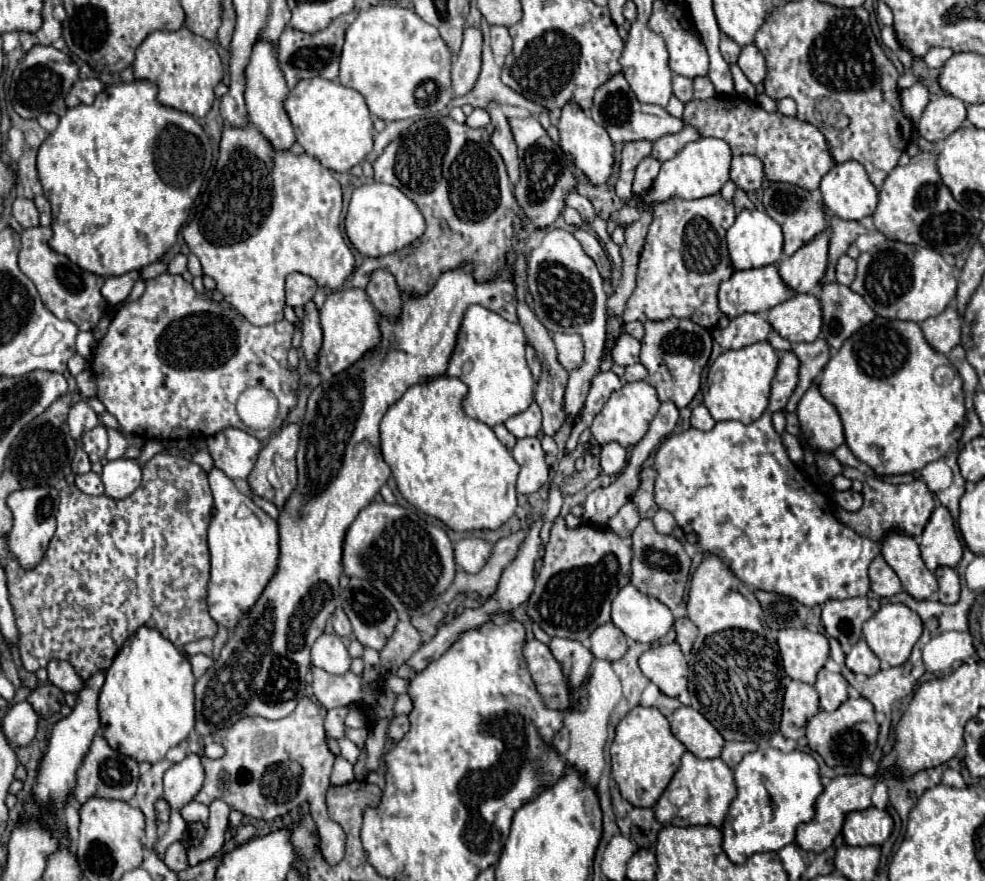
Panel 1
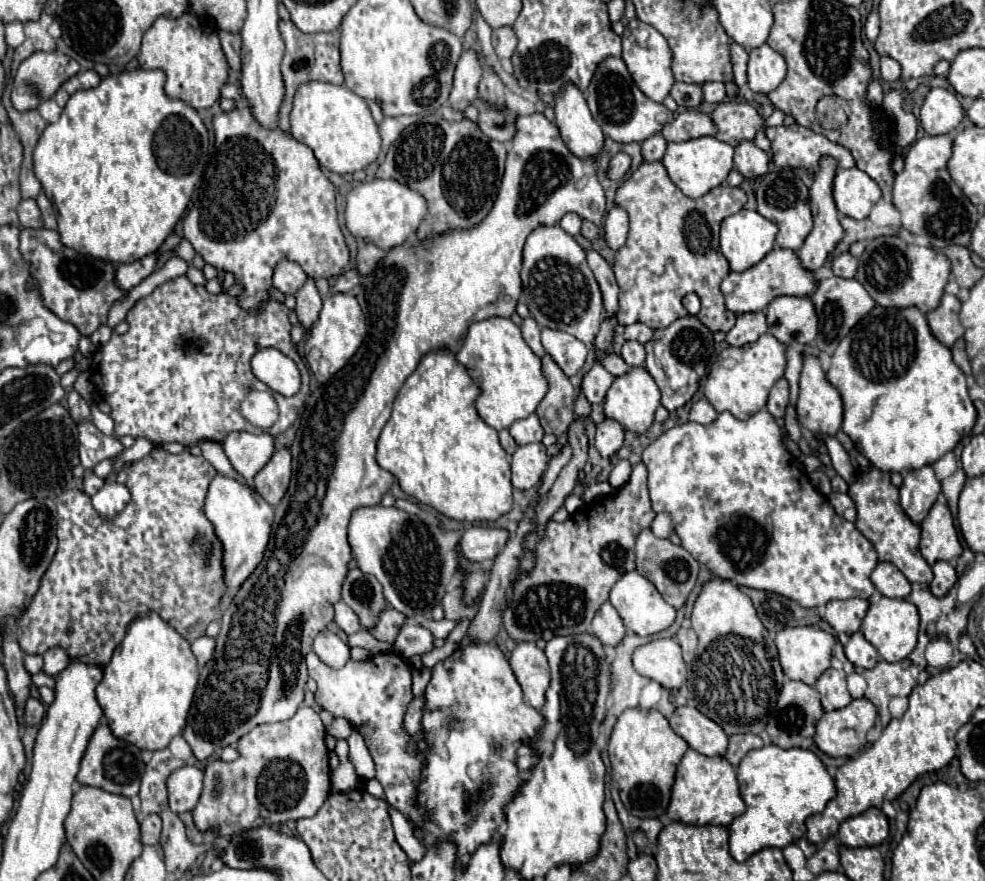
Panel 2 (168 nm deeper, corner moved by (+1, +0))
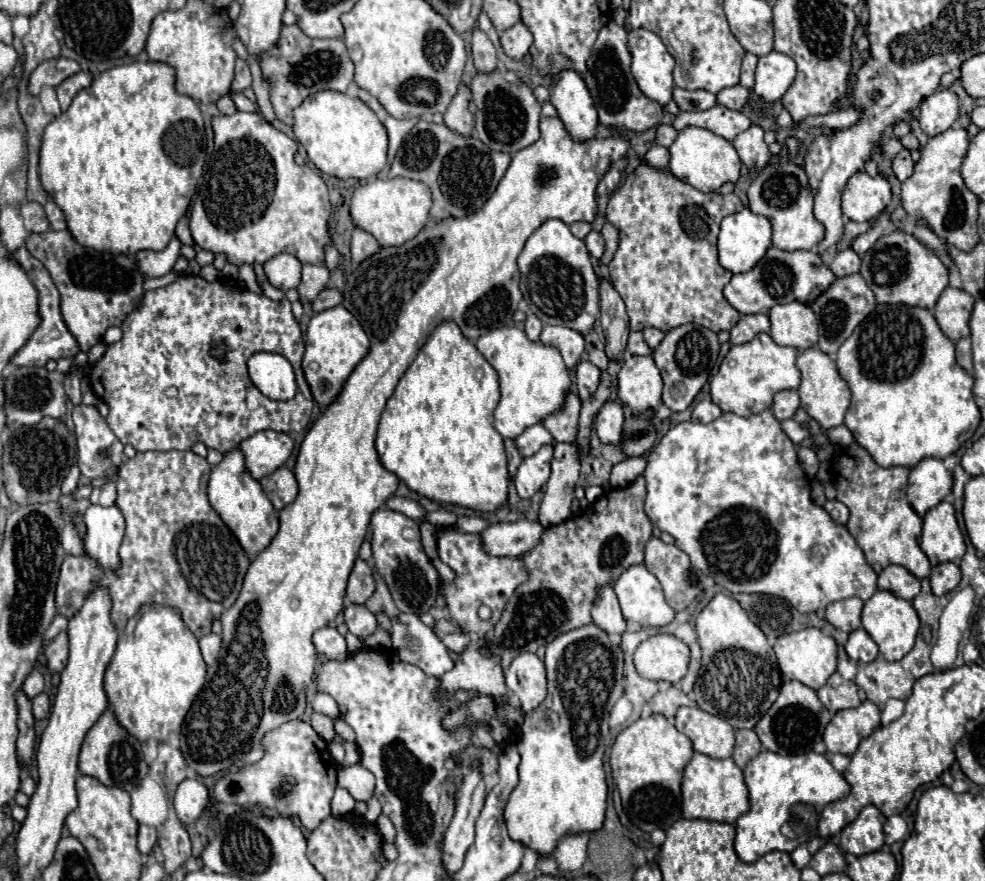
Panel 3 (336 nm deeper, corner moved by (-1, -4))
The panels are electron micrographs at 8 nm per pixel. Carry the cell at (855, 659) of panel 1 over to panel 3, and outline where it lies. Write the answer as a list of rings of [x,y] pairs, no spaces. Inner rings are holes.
[[[860,629],[860,631],[852,631],[848,643],[844,645],[846,653],[852,661],[862,661],[862,663],[872,663],[878,657],[878,645],[870,639],[870,635]]]

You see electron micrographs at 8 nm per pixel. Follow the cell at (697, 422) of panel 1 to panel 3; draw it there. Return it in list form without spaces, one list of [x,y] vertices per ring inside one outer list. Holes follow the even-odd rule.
[[[704,399],[700,401],[694,411],[692,411],[692,421],[696,423],[712,423],[714,419],[718,419],[722,415],[720,407],[716,403],[712,403],[710,399]]]

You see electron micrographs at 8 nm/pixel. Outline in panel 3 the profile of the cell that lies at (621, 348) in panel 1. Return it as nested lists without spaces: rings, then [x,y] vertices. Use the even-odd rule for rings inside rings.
[[[630,331],[626,351],[628,351],[630,355],[652,355],[652,349],[644,343],[642,333],[638,333],[638,331]]]

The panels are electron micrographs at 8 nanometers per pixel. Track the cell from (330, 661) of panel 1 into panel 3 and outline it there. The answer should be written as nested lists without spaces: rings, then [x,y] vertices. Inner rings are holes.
[[[324,627],[318,629],[314,633],[314,647],[318,651],[318,655],[326,657],[326,659],[334,659],[334,661],[344,661],[348,657],[348,649],[346,649],[346,641],[344,637],[334,629],[334,627]]]

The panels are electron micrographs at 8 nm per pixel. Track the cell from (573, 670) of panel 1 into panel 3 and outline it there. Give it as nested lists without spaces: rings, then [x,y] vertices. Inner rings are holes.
[[[590,623],[588,627],[568,631],[548,643],[544,663],[548,673],[548,697],[538,709],[526,713],[518,739],[518,751],[522,757],[518,767],[520,783],[512,791],[504,811],[510,837],[534,849],[540,857],[550,855],[564,835],[592,833],[604,823],[608,785],[602,759],[608,737],[608,715],[614,703],[622,697],[622,651],[610,643],[600,627]]]

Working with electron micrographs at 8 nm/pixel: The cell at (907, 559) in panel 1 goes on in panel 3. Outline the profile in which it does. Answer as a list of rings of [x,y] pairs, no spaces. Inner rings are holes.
[[[858,443],[846,447],[838,463],[832,463],[832,479],[838,489],[836,499],[842,501],[850,509],[848,531],[862,547],[866,561],[872,565],[876,573],[880,573],[888,565],[906,567],[916,579],[930,577],[928,557],[920,551],[920,535],[922,535],[922,519],[912,511],[906,501],[906,481],[908,469],[904,467],[880,467],[866,449]]]

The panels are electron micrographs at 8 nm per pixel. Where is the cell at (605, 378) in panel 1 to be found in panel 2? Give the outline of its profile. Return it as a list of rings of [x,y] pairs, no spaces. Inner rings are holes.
[[[598,361],[592,365],[588,373],[584,373],[582,379],[582,393],[588,399],[588,403],[602,403],[606,397],[606,391],[610,389],[614,381],[614,375],[610,375]]]

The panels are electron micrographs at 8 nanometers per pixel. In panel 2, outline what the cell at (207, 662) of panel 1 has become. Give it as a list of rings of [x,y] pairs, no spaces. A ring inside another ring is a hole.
[[[208,635],[198,637],[198,639],[192,643],[192,653],[196,655],[198,665],[204,667],[204,665],[212,659],[212,653],[214,653],[214,639],[208,637]]]

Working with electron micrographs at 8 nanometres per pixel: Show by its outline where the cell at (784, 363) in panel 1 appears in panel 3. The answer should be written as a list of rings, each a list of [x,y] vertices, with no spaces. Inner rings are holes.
[[[784,389],[784,391],[778,391],[778,393],[774,395],[772,415],[774,415],[778,421],[784,421],[784,419],[794,417],[794,413],[796,413],[798,407],[800,407],[798,391],[796,391],[796,389]]]

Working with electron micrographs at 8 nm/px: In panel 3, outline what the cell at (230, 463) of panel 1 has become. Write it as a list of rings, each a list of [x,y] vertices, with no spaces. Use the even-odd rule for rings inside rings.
[[[260,431],[240,443],[240,451],[244,453],[246,469],[254,479],[262,479],[270,475],[276,467],[282,467],[290,457],[294,441],[290,435],[276,431]]]

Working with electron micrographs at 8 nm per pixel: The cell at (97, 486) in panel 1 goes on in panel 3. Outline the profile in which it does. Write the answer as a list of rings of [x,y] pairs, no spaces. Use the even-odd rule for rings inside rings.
[[[114,481],[112,483],[106,483],[100,489],[94,489],[92,495],[90,495],[90,501],[94,505],[104,505],[104,507],[112,505],[116,501],[116,485],[114,485]]]

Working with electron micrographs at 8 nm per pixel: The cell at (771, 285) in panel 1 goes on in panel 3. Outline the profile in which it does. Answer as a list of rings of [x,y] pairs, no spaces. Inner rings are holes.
[[[770,247],[760,259],[760,263],[748,271],[748,273],[738,273],[730,279],[730,283],[724,287],[724,297],[728,303],[740,311],[742,315],[746,313],[768,313],[776,303],[808,303],[810,305],[810,293],[812,301],[822,295],[830,283],[836,277],[832,271],[822,263],[820,255],[814,251],[782,251],[778,247]]]

